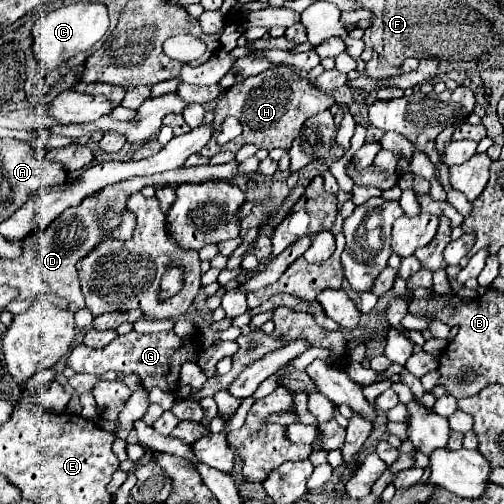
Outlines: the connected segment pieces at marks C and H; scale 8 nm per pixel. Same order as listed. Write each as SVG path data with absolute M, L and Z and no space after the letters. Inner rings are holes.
M87 1L87 3L71 3L61 9L55 9L41 17L35 27L33 27L33 53L35 59L45 67L45 69L57 69L59 63L65 59L73 57L79 51L91 49L105 33L109 27L107 19L107 7L105 3L99 1Z
M291 65L271 67L271 71L263 71L263 73L255 75L255 77L245 79L243 83L237 83L237 85L229 87L227 93L217 101L215 119L213 119L213 137L211 137L211 141L201 149L199 155L213 157L213 155L217 155L217 153L221 153L221 151L233 151L233 153L235 153L235 151L239 151L241 145L245 145L245 143L253 143L255 147L267 149L267 151L271 151L271 149L275 149L275 147L289 149L291 143L293 143L293 139L297 137L301 125L303 125L309 117L325 111L325 109L329 109L333 103L335 103L335 99L333 99L331 95L327 95L327 93L323 93L321 89L317 89L317 87L315 87L311 81L307 81L295 67L291 67ZM231 115L241 121L243 133L241 133L235 141L231 141L231 143L227 143L227 145L217 145L217 139L215 139L215 137L217 137L217 133L221 131L221 123L223 123L227 117L231 117Z

